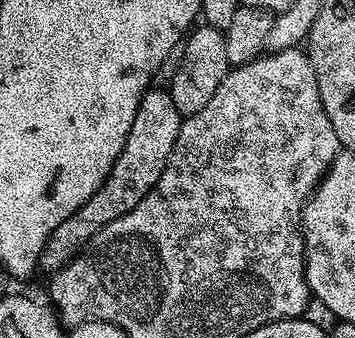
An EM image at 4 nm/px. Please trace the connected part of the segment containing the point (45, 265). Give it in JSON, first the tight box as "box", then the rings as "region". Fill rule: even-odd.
{"box":[38,89,184,273],"region":[[[148,89],[142,94],[136,117],[132,117],[132,129],[128,129],[128,137],[124,141],[124,149],[120,157],[116,157],[100,189],[96,189],[96,193],[88,201],[84,201],[84,205],[80,205],[80,209],[76,209],[72,217],[60,221],[60,225],[52,229],[42,255],[38,258],[41,270],[53,273],[66,267],[99,229],[136,209],[136,205],[140,205],[140,201],[154,188],[156,181],[160,181],[166,162],[170,160],[170,154],[176,145],[184,117],[176,109],[176,101],[172,101],[169,90],[154,90]]]}

